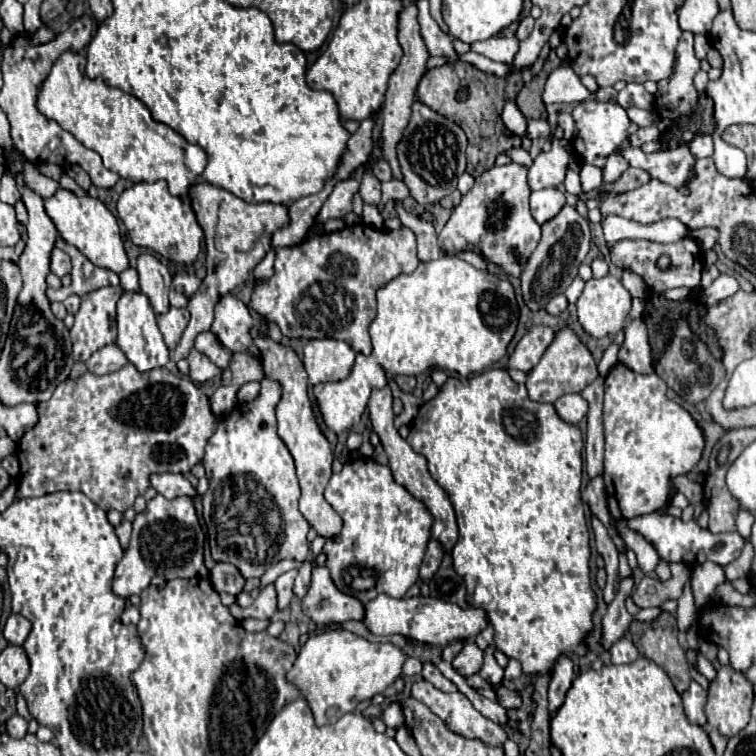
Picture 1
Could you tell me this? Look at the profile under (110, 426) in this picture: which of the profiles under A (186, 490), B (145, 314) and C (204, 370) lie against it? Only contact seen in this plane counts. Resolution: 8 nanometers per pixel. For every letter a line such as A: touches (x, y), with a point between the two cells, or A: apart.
A: touches (162, 473)
B: touches (145, 370)
C: touches (193, 382)

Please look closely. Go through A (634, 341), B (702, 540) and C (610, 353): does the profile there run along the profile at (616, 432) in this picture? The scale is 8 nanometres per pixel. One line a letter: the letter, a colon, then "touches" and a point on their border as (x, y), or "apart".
A: touches (635, 370)
B: touches (645, 514)
C: touches (610, 369)

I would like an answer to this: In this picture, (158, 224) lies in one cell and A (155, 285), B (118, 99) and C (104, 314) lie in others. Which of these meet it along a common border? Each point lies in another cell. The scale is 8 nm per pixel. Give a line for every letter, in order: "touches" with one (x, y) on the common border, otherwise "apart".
A: touches (156, 255)
B: touches (167, 187)
C: apart

